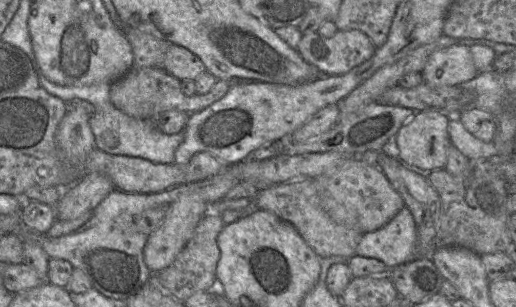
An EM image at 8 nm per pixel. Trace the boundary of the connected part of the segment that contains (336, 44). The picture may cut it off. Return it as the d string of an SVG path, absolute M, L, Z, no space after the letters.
M337 30L329 38L318 32L302 34L296 51L322 75L340 75L369 60L376 47L360 30Z

